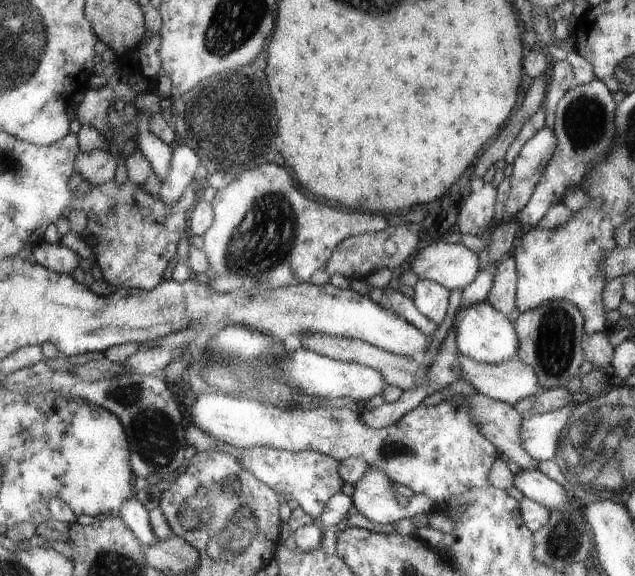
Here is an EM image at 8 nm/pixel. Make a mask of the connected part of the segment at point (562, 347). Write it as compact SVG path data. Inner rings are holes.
M563 299L548 300L534 309L518 314L513 322L518 340L515 356L535 373L539 392L563 387L571 376L578 373L584 360L581 346L583 322L579 309Z

